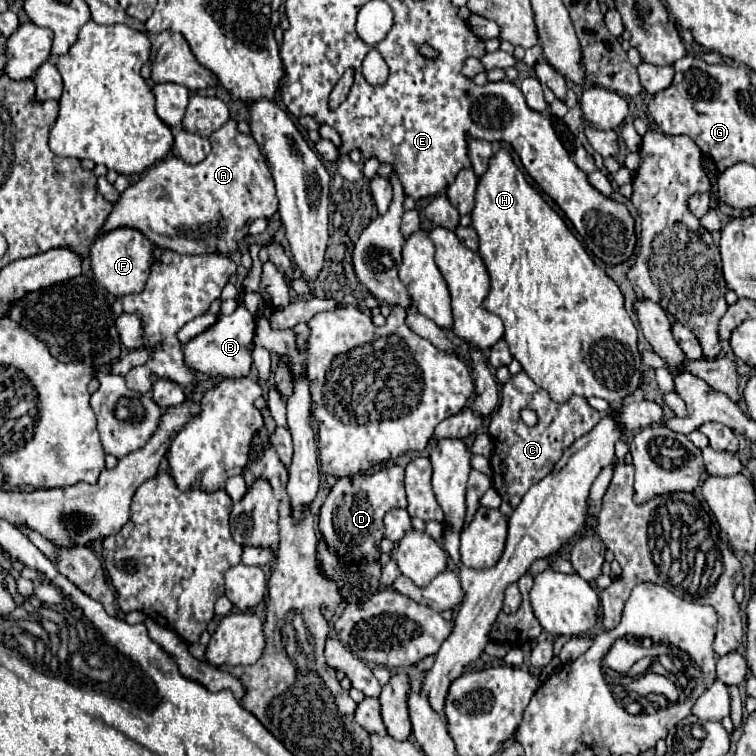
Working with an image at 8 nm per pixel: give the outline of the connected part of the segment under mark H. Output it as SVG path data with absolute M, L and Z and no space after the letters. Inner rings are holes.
M499 149L497 153L491 155L489 159L489 167L487 171L479 177L477 183L477 191L475 191L475 207L471 211L471 225L479 235L479 255L489 271L491 277L491 289L489 295L483 301L483 307L495 315L501 317L503 325L505 325L505 335L503 339L509 345L511 355L521 363L521 367L527 371L527 375L539 385L543 387L549 397L557 403L565 403L571 395L583 395L583 397L603 397L611 403L611 407L615 403L619 403L619 399L623 399L623 395L633 395L639 389L639 379L641 379L641 355L637 351L637 329L631 321L631 317L625 311L625 299L621 289L617 287L617 283L607 277L607 273L603 269L599 269L593 259L589 257L589 253L585 251L585 247L577 241L577 237L571 233L571 229L567 227L567 223L557 215L557 211L553 207L547 205L547 201L527 183L525 175L519 171L519 167L515 165L511 153L507 149Z

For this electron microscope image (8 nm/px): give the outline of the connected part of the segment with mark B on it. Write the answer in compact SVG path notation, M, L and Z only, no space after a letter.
M239 305L235 313L221 315L219 317L219 329L207 329L195 339L191 339L185 345L185 359L187 365L211 379L237 379L247 377L251 371L251 339L255 335L255 323L251 323L253 315L245 309L245 305Z

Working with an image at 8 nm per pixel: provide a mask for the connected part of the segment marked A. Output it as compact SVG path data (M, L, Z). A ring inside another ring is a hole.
M233 119L211 135L211 145L211 153L199 165L183 163L179 157L155 163L145 177L119 195L97 237L119 227L131 227L141 231L153 245L181 255L237 253L249 225L277 211L275 183L257 141L243 135Z

